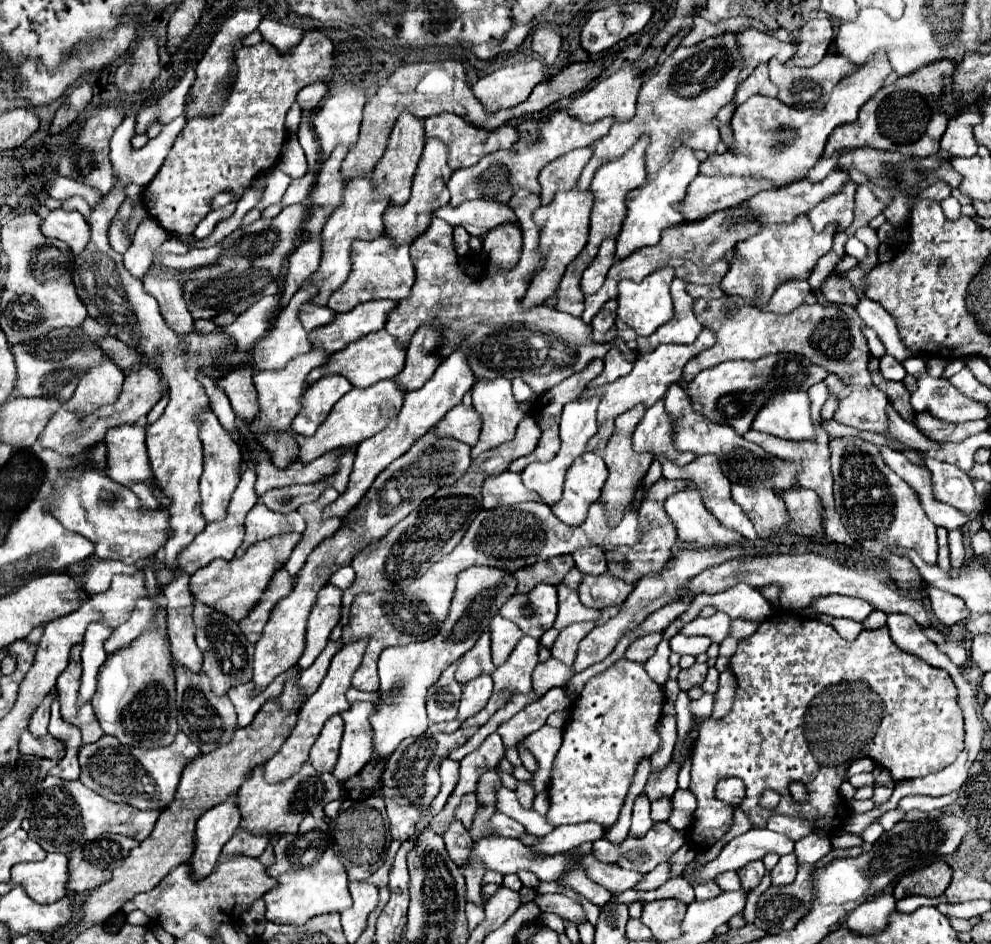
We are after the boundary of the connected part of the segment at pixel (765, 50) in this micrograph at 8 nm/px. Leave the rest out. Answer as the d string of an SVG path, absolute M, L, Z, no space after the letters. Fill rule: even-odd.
M748 28L748 30L744 30L736 36L738 44L742 46L742 54L744 54L744 68L742 68L742 74L740 74L740 82L744 78L748 78L760 62L768 62L774 56L780 62L786 62L796 54L794 44L780 42L774 36L768 36L768 34L762 34L762 32L752 32L752 30L754 28Z

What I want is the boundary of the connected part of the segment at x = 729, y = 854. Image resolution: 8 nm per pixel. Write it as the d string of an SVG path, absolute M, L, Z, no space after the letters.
M752 828L746 834L740 834L734 840L730 840L716 860L704 864L698 878L712 880L714 876L726 870L740 870L748 862L762 860L770 852L778 856L790 854L794 852L794 840L786 834L778 834L768 828Z

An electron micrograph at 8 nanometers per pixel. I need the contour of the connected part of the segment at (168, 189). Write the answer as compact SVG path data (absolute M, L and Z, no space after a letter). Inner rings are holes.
M308 30L306 36L302 38L302 42L288 54L280 54L272 44L268 42L260 42L256 46L240 46L234 52L234 60L238 66L238 74L236 74L236 82L234 88L230 92L230 96L226 98L224 106L220 108L218 114L212 116L196 116L190 118L184 126L184 130L180 132L180 136L174 142L174 148L170 150L164 166L160 168L160 172L156 174L156 178L148 184L148 188L144 190L144 204L146 210L150 212L152 218L156 218L160 222L162 228L166 228L168 232L174 234L190 234L194 232L194 228L198 226L198 222L210 212L210 198L218 192L232 192L236 198L242 196L242 192L246 190L246 186L250 186L250 182L268 172L272 166L276 166L276 162L280 160L282 154L282 146L288 138L286 126L284 126L284 118L288 108L292 106L292 102L296 100L296 94L316 82L316 80L324 80L328 82L332 78L332 42L318 30ZM210 126L216 126L216 132L210 132Z

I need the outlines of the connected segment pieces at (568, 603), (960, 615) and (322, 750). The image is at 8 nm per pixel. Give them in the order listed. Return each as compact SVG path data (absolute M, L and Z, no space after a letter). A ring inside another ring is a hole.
M560 582L556 590L558 590L558 618L554 622L556 630L562 630L574 622L596 620L600 616L600 610L582 606L582 602L578 600L578 592L570 590L564 582Z
M930 586L928 588L928 598L932 602L932 610L934 610L936 618L946 626L958 624L958 622L962 622L970 616L970 612L966 610L962 598L954 596L954 594L946 594L946 592Z
M332 716L318 740L314 742L312 750L310 750L310 762L314 762L314 768L318 772L332 772L336 762L338 762L338 754L340 754L340 740L342 740L342 732L344 732L344 722L340 716Z

